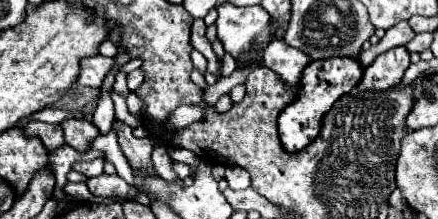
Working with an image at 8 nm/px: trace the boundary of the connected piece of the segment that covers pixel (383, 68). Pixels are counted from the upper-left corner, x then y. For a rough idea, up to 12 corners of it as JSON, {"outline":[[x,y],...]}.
{"outline":[[406,46],[380,54],[358,84],[360,90],[398,86],[410,66]]}

